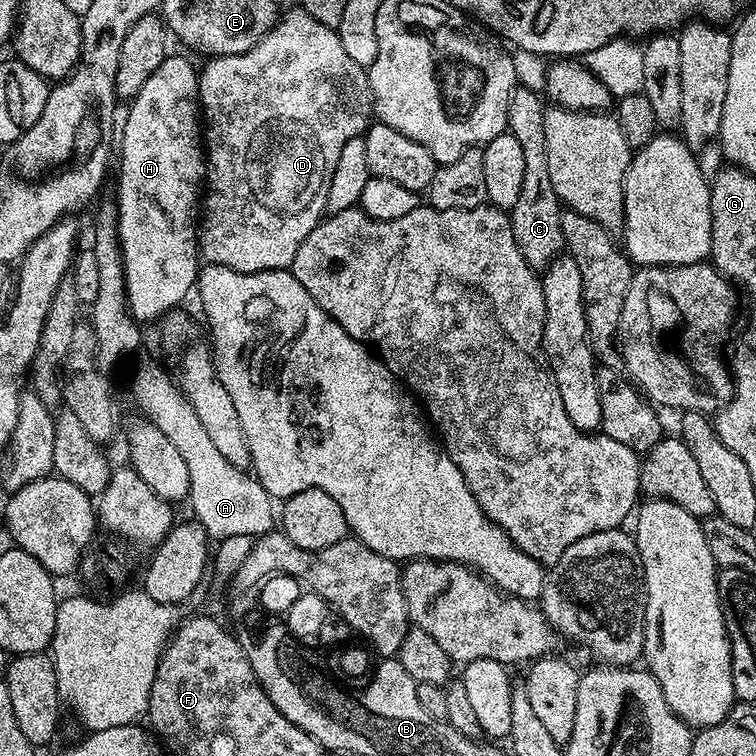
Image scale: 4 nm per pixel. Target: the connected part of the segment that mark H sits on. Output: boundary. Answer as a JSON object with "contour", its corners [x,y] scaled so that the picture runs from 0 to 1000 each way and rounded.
{"contour":[[[229,71],[218,73],[214,87],[209,87],[209,93],[204,93],[204,98],[198,98],[198,103],[193,103],[193,114],[188,114],[188,119],[184,124],[168,139],[169,143],[169,155],[164,159],[164,176],[157,176],[156,180],[156,201],[159,196],[159,234],[153,238],[153,259],[151,258],[151,269],[153,271],[153,308],[159,316],[159,343],[164,347],[164,385],[167,388],[167,396],[172,409],[172,417],[176,423],[181,426],[192,426],[190,423],[202,423],[202,426],[210,425],[216,419],[217,414],[229,409],[231,405],[238,405],[243,396],[249,392],[249,385],[255,385],[259,366],[262,364],[262,302],[257,295],[257,286],[254,291],[254,274],[261,274],[262,261],[267,254],[267,234],[272,228],[272,201],[267,194],[267,144],[262,136],[262,128],[265,124],[265,102],[262,99],[261,86],[254,86],[251,81],[247,79],[243,74],[228,74]]]}

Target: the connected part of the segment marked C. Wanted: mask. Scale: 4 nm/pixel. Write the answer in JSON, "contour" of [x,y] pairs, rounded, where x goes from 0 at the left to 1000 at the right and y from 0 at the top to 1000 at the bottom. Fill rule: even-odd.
{"contour":[[[685,114],[675,124],[671,173],[677,175],[680,183],[685,183],[685,189],[690,193],[692,213],[696,214],[690,251],[685,255],[685,267],[680,267],[675,278],[675,290],[680,320],[685,320],[690,341],[696,341],[698,351],[710,357],[724,354],[733,340],[747,332],[743,271],[738,257],[733,257],[733,241],[728,241],[728,220],[722,220],[722,175],[717,172],[721,142],[713,120]]]}

